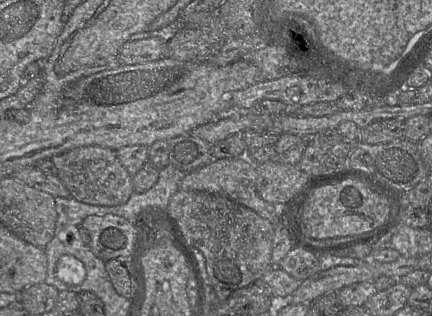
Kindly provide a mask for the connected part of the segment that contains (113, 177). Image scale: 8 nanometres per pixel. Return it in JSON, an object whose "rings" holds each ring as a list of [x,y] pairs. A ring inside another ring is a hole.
{"rings":[[[97,145],[84,146],[69,150],[51,158],[57,168],[57,176],[70,192],[71,197],[77,201],[98,206],[117,206],[126,203],[132,193],[132,176],[119,161],[116,150]]]}

